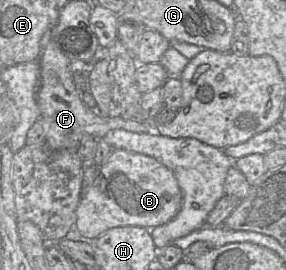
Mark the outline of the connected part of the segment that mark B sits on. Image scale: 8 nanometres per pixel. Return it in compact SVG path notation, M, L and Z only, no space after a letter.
M112 149L107 161L98 167L93 184L82 193L76 209L74 229L86 241L94 241L114 227L155 228L175 217L181 209L182 199L176 177L155 158L123 149Z

